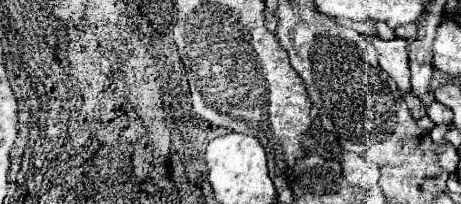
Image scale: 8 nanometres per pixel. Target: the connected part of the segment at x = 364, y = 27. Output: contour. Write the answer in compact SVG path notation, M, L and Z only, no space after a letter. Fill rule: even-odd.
M345 18L338 20L338 22L346 27L358 30L358 32L360 32L362 36L366 36L366 38L372 38L372 36L376 38L376 36L378 36L374 24L370 24L370 22L354 22Z

